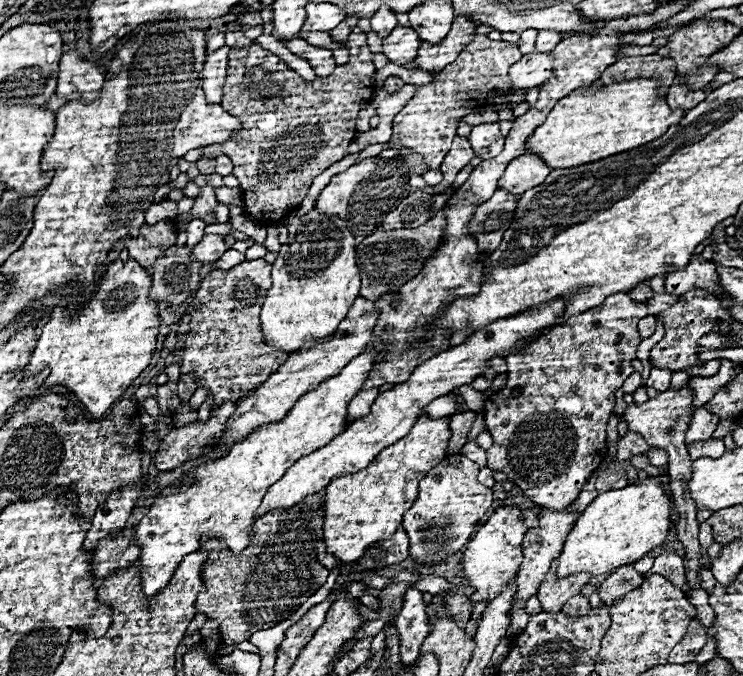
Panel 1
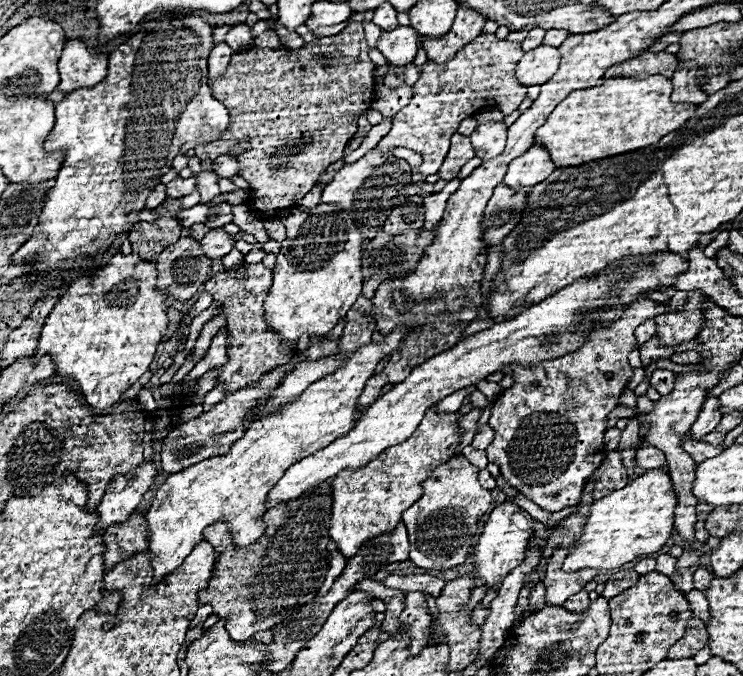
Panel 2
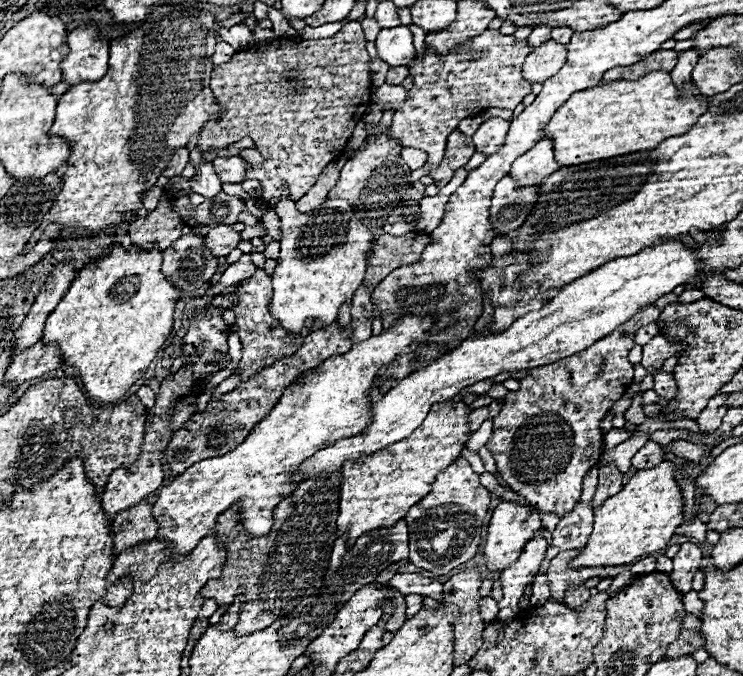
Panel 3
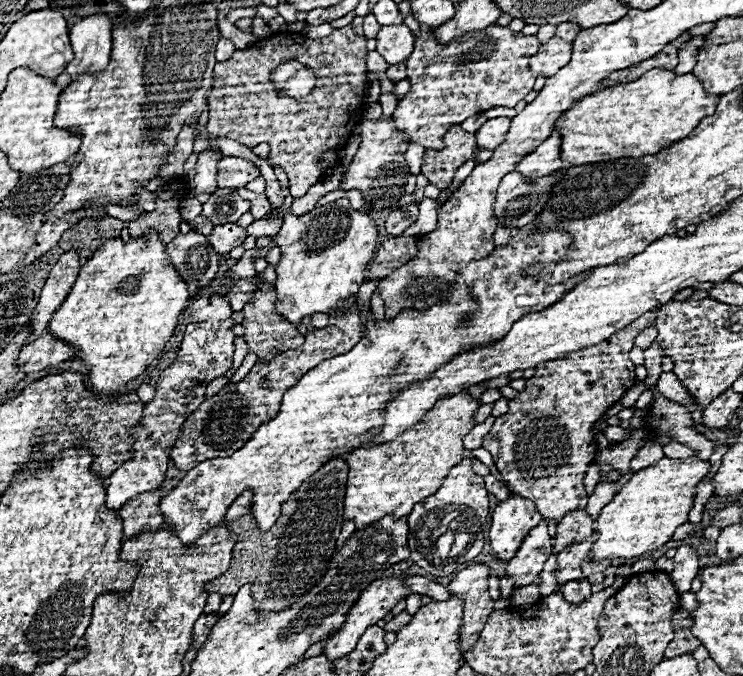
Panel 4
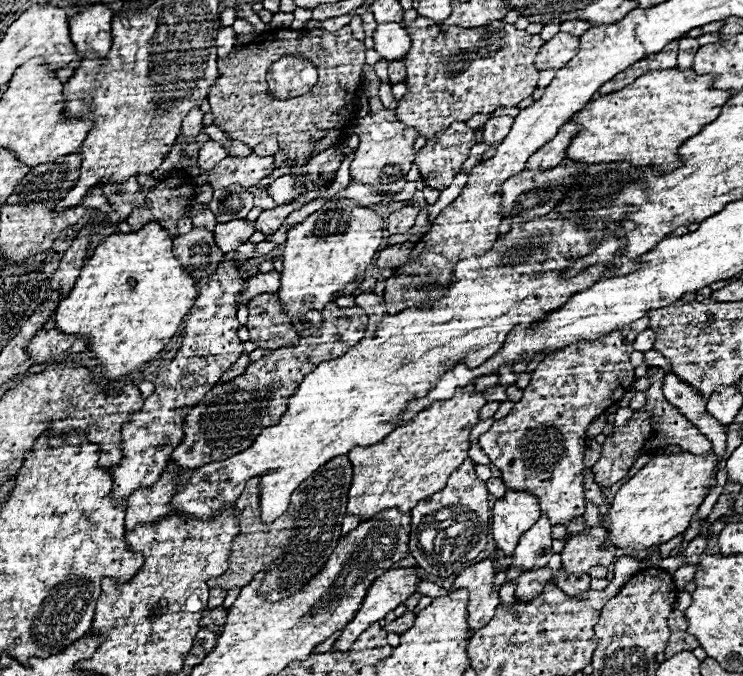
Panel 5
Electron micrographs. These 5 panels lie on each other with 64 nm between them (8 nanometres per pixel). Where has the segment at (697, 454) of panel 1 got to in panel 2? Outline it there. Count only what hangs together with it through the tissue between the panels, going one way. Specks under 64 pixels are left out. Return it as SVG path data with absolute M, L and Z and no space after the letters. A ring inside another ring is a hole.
M684 440L684 442L682 442L682 450L684 450L686 454L690 454L694 462L700 464L700 462L706 460L706 458L714 458L714 456L718 456L718 454L722 452L722 446L710 446L710 444L706 444L706 442Z

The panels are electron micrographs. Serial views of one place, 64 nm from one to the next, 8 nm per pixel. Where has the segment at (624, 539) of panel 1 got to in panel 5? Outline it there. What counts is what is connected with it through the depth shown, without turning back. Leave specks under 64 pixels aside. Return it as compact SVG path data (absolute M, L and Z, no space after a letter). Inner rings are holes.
M714 450L704 456L680 452L680 454L658 454L654 456L636 476L632 476L614 496L608 510L608 540L612 546L630 554L634 550L648 550L660 546L670 538L684 534L690 526L698 506L716 486L716 464Z

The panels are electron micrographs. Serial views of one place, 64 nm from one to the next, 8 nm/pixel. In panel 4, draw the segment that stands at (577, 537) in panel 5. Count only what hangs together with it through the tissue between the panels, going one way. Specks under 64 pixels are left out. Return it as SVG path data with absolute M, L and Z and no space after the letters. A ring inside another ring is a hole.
M594 534L558 552L558 572L556 572L558 584L588 578L592 572L602 572L604 568L612 566L612 560L600 560L600 562L590 560L592 540L594 540Z

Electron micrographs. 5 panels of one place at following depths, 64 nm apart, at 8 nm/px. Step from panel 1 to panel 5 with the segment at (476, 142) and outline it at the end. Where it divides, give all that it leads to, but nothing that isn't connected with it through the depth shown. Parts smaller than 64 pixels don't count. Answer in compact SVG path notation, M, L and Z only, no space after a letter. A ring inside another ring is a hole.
M498 116L498 118L490 118L484 124L484 142L486 144L498 144L506 138L506 132L510 132L514 124L512 116Z

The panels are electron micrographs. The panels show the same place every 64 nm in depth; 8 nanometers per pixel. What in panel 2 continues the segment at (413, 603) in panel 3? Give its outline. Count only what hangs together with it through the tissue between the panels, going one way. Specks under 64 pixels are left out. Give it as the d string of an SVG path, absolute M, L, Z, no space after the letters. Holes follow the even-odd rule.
M422 592L406 594L404 602L406 608L400 614L400 624L401 628L405 627L410 634L409 650L414 654L420 652L429 640L432 615L428 613Z

